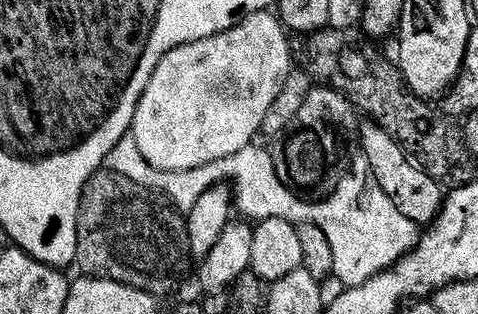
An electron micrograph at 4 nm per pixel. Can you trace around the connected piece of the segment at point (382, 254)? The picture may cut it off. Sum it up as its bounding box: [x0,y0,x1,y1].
[230,146,421,288]

